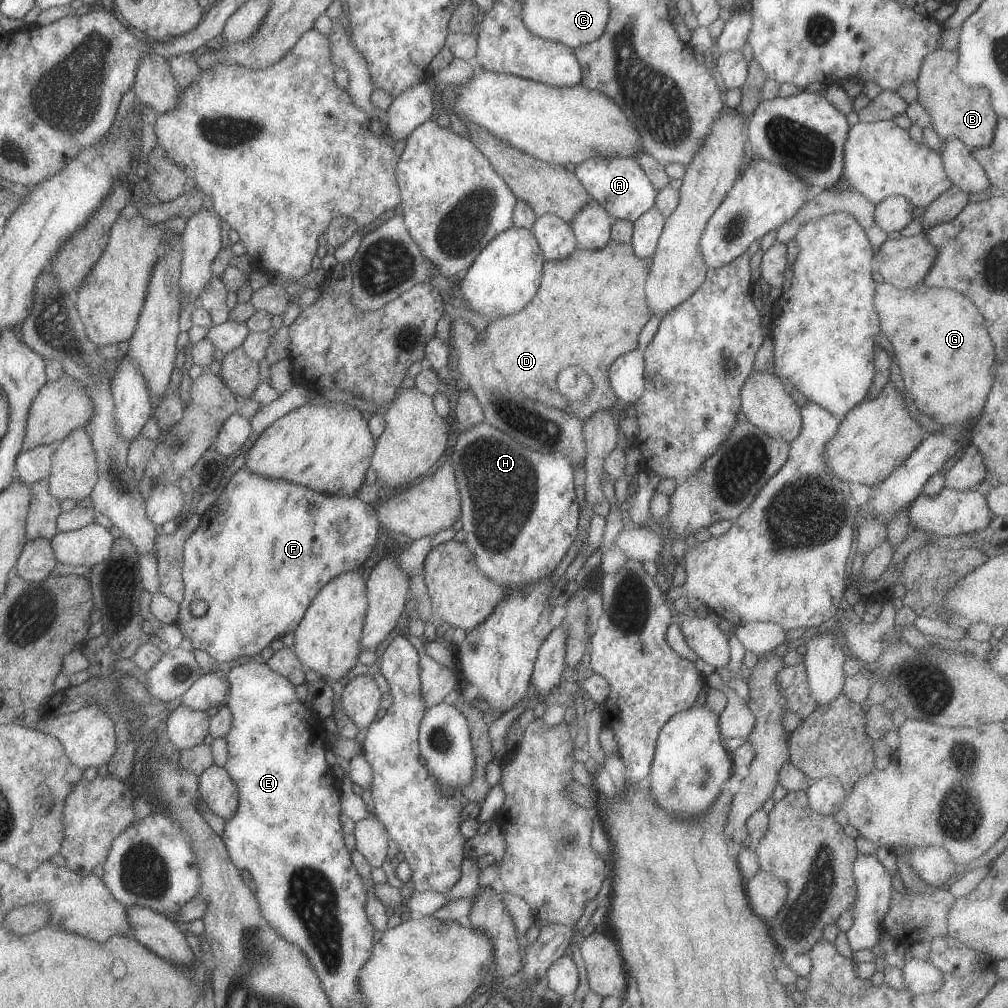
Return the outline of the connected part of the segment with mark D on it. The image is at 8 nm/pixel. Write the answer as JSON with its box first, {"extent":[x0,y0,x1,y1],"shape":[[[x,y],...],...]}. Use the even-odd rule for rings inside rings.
{"extent":[482,241,651,421],"shape":[[[610,241],[602,250],[579,247],[562,260],[545,260],[542,280],[536,296],[518,314],[489,321],[482,333],[490,348],[494,368],[504,379],[517,387],[517,392],[558,410],[564,410],[581,421],[598,410],[612,409],[617,400],[610,384],[609,368],[623,354],[638,348],[638,336],[650,320],[651,312],[646,302],[646,281],[650,262],[634,254],[631,243],[620,244]],[[568,366],[578,366],[590,374],[594,392],[584,402],[568,400],[558,392],[556,376]]]}

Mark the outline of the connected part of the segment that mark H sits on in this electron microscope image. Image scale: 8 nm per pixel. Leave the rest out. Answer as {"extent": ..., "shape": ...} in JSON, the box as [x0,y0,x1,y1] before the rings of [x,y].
{"extent":[451,421,580,589],"shape":[[[485,421],[460,434],[451,462],[460,490],[465,543],[476,558],[478,570],[505,589],[550,576],[568,554],[578,534],[580,506],[576,501],[574,466],[570,458],[559,451],[542,454],[532,450]]]}

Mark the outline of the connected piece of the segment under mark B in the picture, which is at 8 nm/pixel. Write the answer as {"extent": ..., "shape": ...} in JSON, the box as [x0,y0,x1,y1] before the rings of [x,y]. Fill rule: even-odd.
{"extent":[918,47,998,151],"shape":[[[941,47],[924,58],[918,80],[918,102],[932,118],[932,126],[939,138],[950,140],[960,138],[972,151],[980,146],[990,146],[998,116],[992,108],[988,90],[982,86],[968,86],[958,74],[959,50],[948,50]]]}

